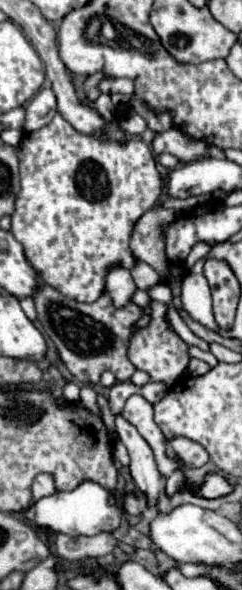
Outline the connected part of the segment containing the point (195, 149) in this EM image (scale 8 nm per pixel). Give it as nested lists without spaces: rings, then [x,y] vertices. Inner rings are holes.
[[[170,128],[166,132],[156,134],[152,140],[154,154],[174,154],[178,160],[194,160],[194,156],[222,156],[222,150],[216,146],[208,146],[206,142],[190,142],[178,128]]]

